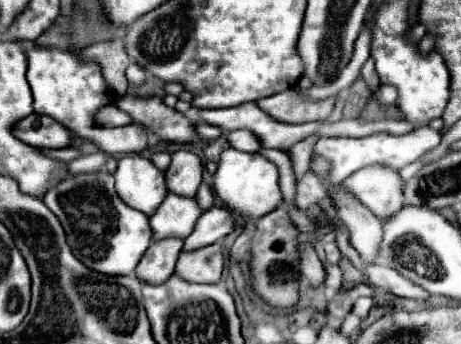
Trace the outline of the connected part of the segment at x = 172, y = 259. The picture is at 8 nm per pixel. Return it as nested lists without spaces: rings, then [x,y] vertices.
[[[175,237],[151,243],[151,247],[145,251],[143,259],[137,265],[137,275],[151,285],[167,281],[175,271],[175,263],[181,249],[183,249],[183,239]]]

